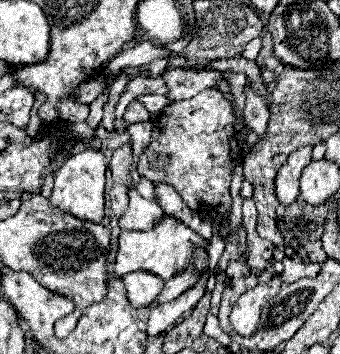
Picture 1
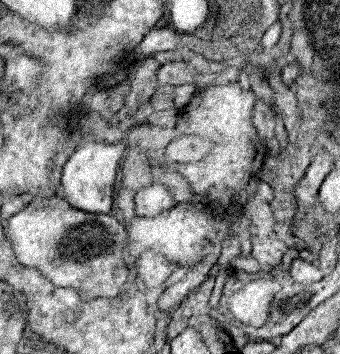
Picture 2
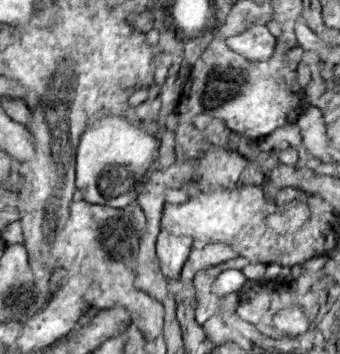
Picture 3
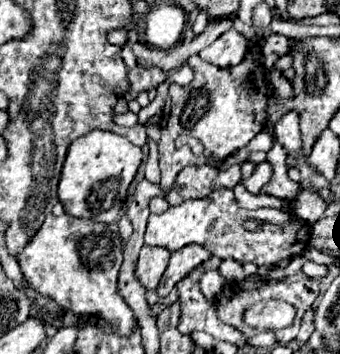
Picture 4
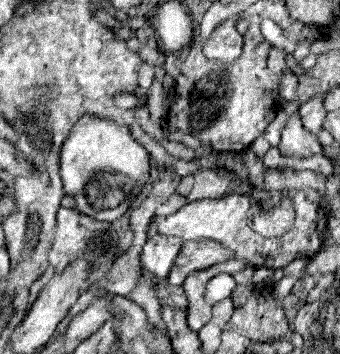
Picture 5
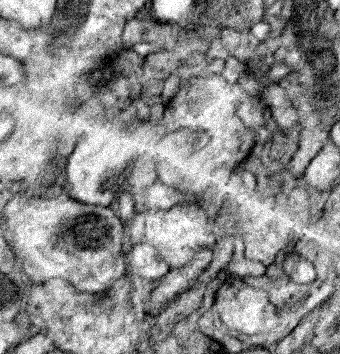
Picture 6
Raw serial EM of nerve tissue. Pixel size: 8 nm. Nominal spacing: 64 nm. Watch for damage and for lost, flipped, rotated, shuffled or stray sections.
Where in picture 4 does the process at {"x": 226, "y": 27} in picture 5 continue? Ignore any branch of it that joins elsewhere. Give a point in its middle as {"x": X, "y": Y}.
{"x": 229, "y": 50}

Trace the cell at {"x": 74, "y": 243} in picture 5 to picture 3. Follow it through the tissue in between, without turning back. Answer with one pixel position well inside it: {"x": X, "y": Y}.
{"x": 99, "y": 238}

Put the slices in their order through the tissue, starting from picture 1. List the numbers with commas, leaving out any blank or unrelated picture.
1, 2, 6, 4, 3, 5

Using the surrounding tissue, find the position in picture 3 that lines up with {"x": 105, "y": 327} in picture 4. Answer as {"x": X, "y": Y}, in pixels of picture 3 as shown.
{"x": 131, "y": 324}

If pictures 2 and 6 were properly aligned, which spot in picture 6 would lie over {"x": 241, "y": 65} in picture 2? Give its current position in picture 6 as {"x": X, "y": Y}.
{"x": 226, "y": 57}

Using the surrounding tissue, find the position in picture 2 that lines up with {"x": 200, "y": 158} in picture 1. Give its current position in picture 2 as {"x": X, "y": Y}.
{"x": 221, "y": 151}

